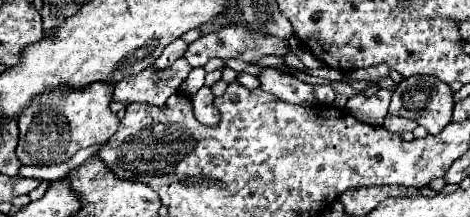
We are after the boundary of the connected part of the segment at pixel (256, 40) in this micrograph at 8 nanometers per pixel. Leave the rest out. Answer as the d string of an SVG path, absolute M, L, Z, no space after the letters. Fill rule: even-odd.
M226 26L226 28L220 28L212 34L206 34L202 36L200 40L192 42L186 50L186 60L190 66L204 66L210 58L222 58L222 60L228 60L228 58L238 58L246 64L256 64L260 58L264 56L278 56L278 58L284 58L286 54L290 52L290 46L288 46L288 40L280 40L276 36L264 36L262 32L250 32L242 26Z

